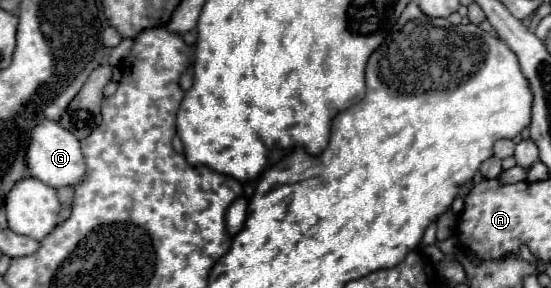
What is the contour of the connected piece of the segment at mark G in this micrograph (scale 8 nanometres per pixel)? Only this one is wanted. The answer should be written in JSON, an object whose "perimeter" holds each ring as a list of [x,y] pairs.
{"perimeter":[[[39,121],[39,125],[31,129],[31,145],[27,145],[27,173],[55,189],[77,185],[85,177],[85,161],[77,137],[67,133],[57,121]]]}

